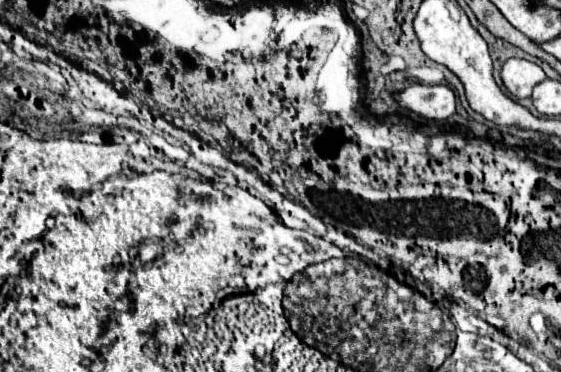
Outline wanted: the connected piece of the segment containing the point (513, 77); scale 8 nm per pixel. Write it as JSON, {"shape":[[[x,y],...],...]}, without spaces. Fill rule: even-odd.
{"shape":[[[509,59],[501,69],[501,79],[511,95],[523,99],[523,97],[531,97],[533,87],[545,81],[545,73],[539,65],[531,61]]]}

